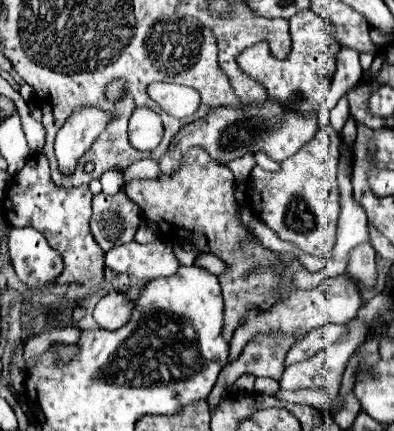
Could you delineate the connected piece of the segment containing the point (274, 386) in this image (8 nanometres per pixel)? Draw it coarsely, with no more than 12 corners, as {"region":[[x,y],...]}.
{"region":[[255,381],[255,391],[275,395],[277,381]]}

